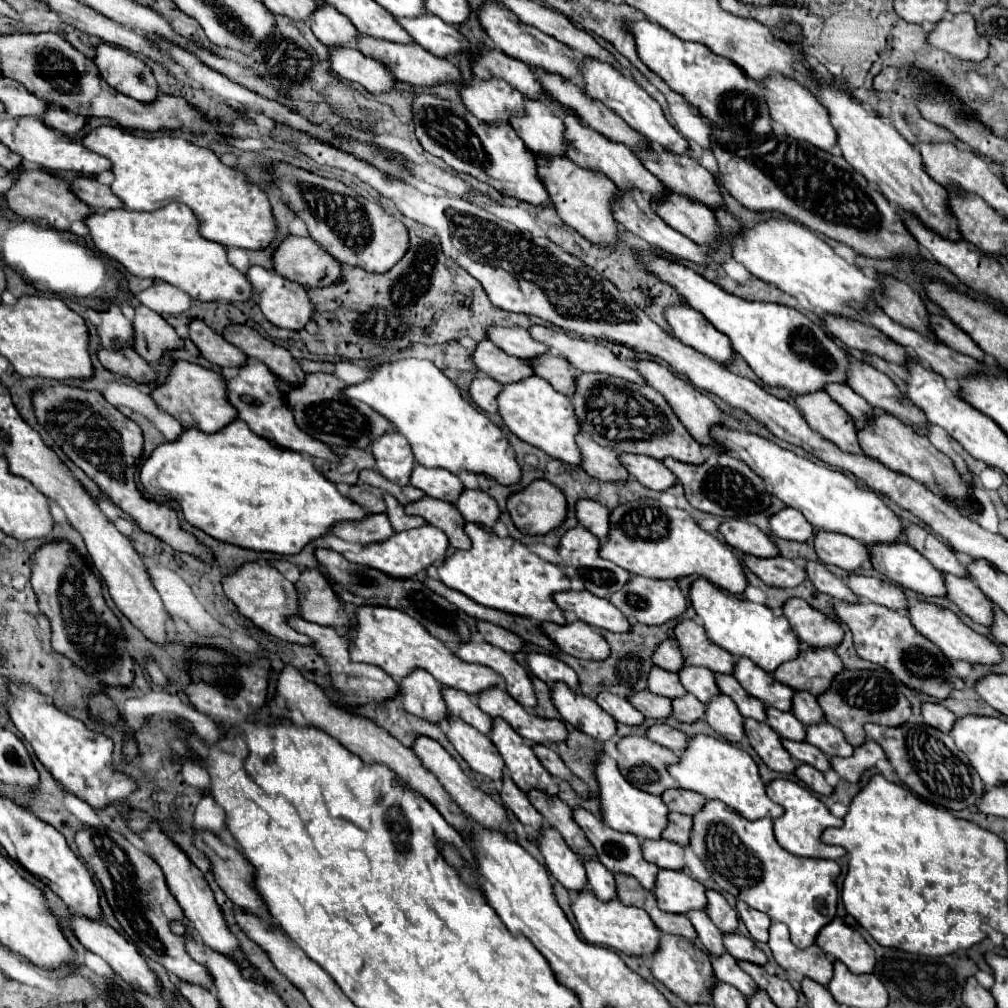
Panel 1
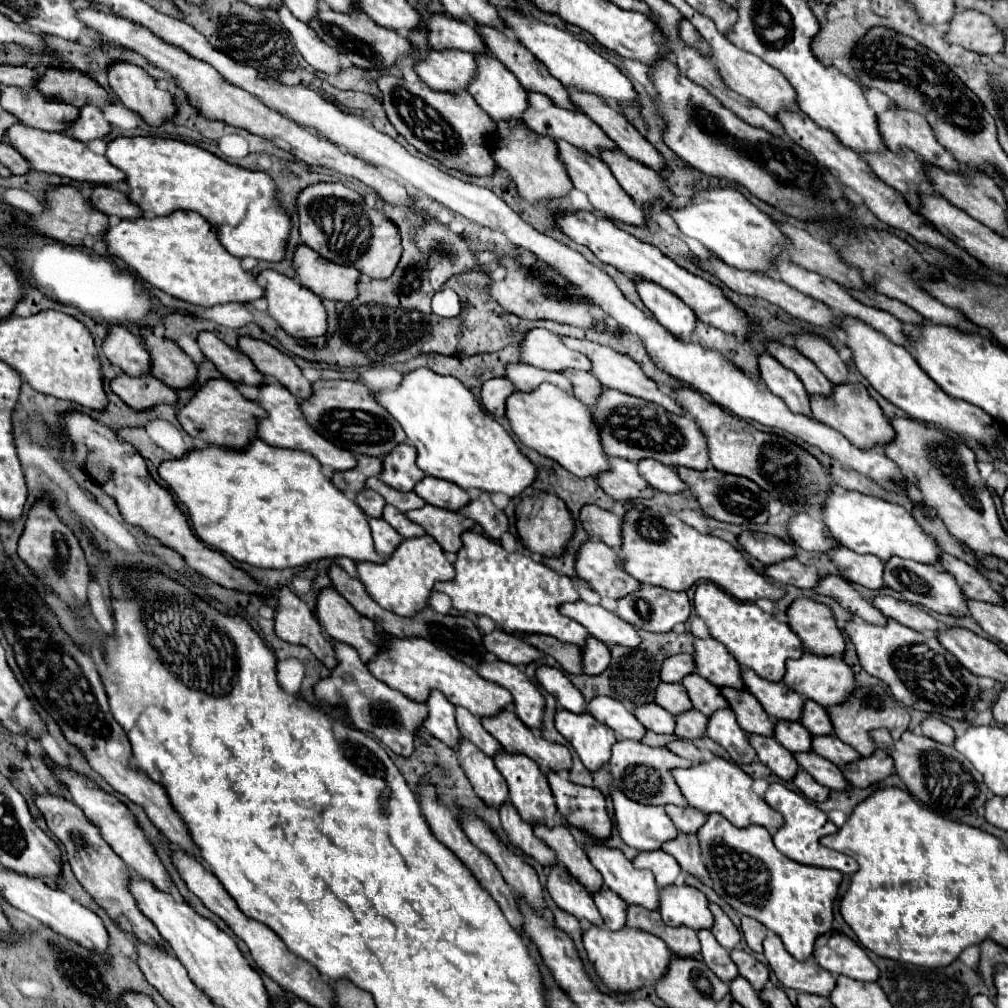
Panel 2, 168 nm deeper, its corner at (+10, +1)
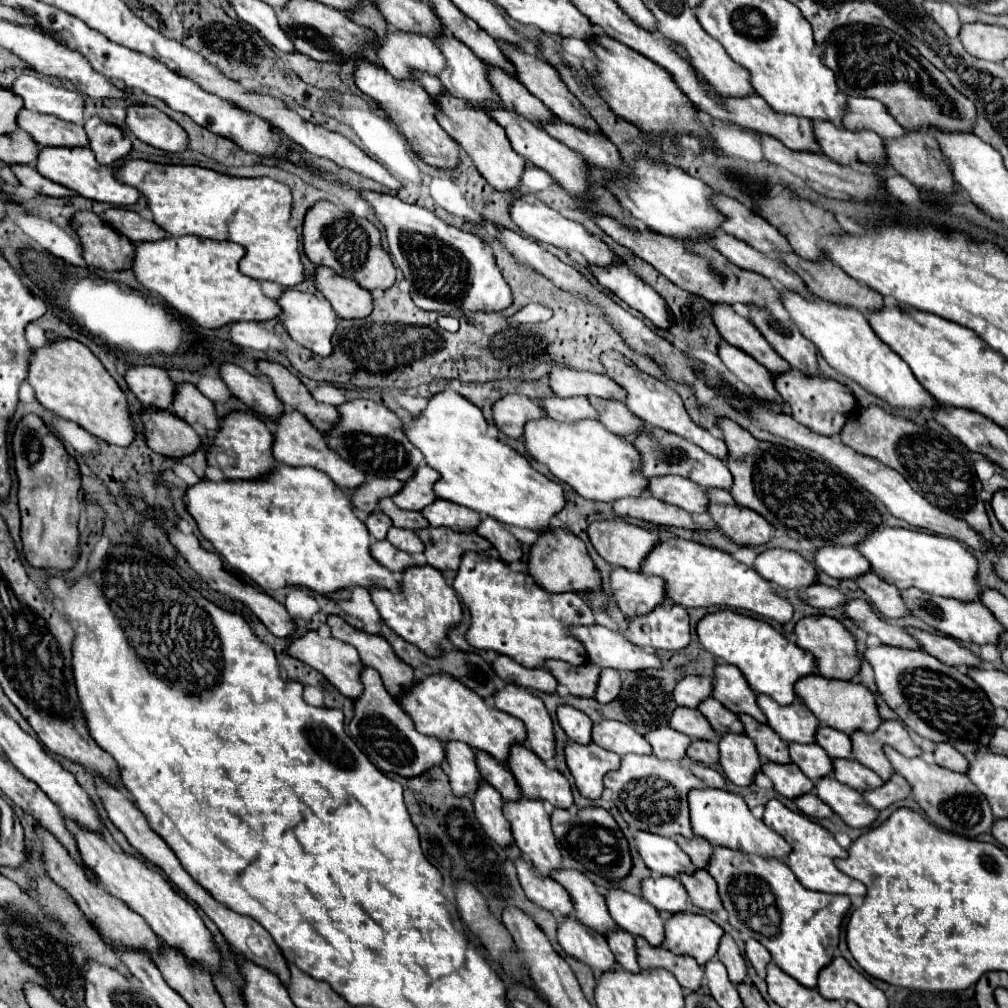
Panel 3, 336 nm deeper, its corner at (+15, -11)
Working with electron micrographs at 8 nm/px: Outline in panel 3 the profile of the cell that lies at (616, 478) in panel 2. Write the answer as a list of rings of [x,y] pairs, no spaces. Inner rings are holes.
[[[652,496],[624,498],[624,500],[616,500],[612,506],[618,516],[632,516],[632,518],[640,518],[640,520],[646,520],[646,522],[652,522],[658,526],[676,526],[676,528],[686,528],[686,530],[694,530],[694,532],[718,530],[718,526],[714,522],[698,524],[682,508],[656,500]]]

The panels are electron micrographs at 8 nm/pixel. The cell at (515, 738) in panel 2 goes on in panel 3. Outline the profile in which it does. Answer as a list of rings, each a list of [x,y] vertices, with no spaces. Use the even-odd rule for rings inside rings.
[[[526,746],[512,748],[508,768],[518,780],[520,792],[530,800],[546,800],[556,808],[572,808],[574,798],[568,780],[550,770],[532,750]]]

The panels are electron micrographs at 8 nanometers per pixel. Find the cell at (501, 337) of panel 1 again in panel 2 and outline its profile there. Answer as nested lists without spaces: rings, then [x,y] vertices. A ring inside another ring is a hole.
[[[533,328],[525,332],[519,344],[519,354],[521,362],[549,372],[561,372],[569,368],[589,372],[589,360],[583,354],[569,350],[565,344],[559,342],[557,334],[543,328]]]

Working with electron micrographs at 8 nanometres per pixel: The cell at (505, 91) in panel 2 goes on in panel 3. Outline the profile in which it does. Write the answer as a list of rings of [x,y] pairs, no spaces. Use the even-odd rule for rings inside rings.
[[[442,32],[436,38],[436,44],[440,44],[440,52],[444,52],[444,58],[448,60],[448,68],[444,68],[438,78],[452,96],[466,98],[476,108],[480,108],[484,100],[498,100],[498,94],[488,82],[486,64],[476,58],[464,42]]]

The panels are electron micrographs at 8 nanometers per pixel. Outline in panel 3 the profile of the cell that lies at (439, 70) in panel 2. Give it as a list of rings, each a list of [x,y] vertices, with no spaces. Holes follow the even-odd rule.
[[[394,28],[384,34],[384,40],[376,46],[376,54],[380,64],[394,78],[410,78],[412,68],[438,76],[446,66],[446,60],[434,40],[424,34],[400,32]]]

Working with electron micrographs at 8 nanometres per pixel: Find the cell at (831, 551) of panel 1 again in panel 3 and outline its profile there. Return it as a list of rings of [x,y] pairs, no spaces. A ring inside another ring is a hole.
[[[868,572],[856,580],[856,584],[866,592],[872,606],[886,618],[904,618],[908,616],[908,608],[900,596],[900,590],[884,580],[880,580],[876,574]]]

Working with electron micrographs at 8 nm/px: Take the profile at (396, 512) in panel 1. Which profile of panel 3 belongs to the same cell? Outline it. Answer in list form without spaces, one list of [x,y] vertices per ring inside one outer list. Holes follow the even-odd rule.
[[[392,526],[388,532],[388,542],[408,554],[416,554],[416,552],[424,552],[424,544],[418,538],[416,532],[408,532],[404,528],[396,528]]]

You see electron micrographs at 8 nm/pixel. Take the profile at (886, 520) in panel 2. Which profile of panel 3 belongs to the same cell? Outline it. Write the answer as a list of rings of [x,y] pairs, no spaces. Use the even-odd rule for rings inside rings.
[[[878,526],[860,544],[856,544],[856,548],[870,562],[876,576],[900,590],[920,588],[932,596],[956,598],[960,602],[976,602],[980,598],[982,586],[978,584],[978,560],[958,540],[922,530]]]

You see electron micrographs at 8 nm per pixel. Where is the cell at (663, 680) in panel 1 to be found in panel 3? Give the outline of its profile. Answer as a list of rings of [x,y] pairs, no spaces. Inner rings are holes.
[[[676,708],[676,712],[670,718],[670,726],[694,740],[710,740],[714,734],[708,720],[698,710],[690,708]]]

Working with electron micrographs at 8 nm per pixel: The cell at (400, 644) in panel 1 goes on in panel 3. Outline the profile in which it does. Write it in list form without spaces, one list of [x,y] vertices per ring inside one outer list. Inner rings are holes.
[[[426,676],[414,684],[414,688],[410,688],[410,692],[406,692],[406,696],[398,702],[414,720],[414,726],[420,734],[434,736],[440,742],[466,742],[470,748],[482,750],[502,764],[508,764],[508,756],[514,744],[526,744],[524,724],[520,724],[520,720],[500,712],[494,706],[486,706],[486,702],[476,692],[468,690],[452,676]]]

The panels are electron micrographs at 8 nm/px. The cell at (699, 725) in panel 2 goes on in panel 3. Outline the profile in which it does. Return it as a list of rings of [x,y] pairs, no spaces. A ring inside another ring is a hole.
[[[694,740],[692,746],[688,748],[688,756],[694,762],[702,762],[702,764],[716,764],[718,762],[718,744],[716,742],[706,742],[706,740]]]

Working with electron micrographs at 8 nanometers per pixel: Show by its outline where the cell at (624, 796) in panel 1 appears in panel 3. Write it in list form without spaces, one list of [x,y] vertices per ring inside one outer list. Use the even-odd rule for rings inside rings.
[[[638,832],[636,846],[646,866],[658,876],[678,878],[680,872],[696,870],[684,850],[672,838],[656,836],[650,832]]]

